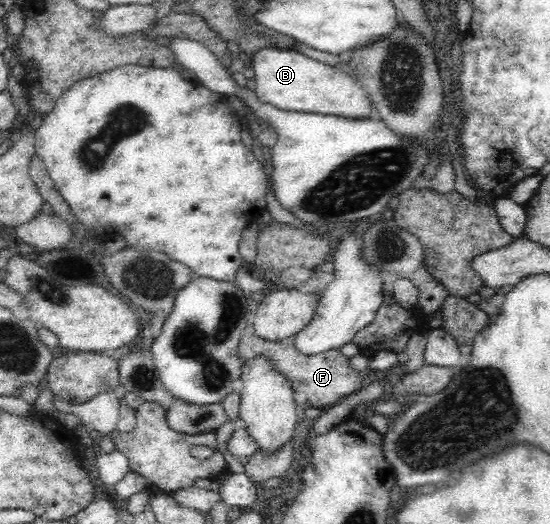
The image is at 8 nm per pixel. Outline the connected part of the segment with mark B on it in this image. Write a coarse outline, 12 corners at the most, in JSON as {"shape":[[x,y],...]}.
{"shape":[[296,51],[249,54],[258,99],[282,111],[368,119],[347,70]]}

